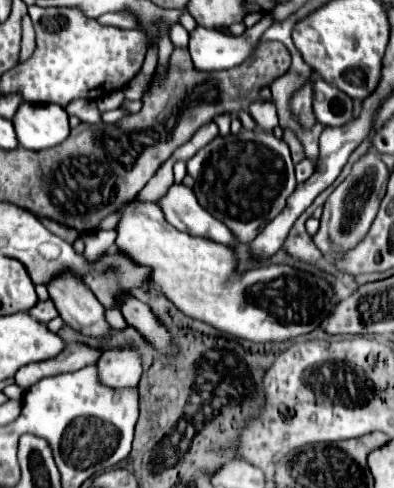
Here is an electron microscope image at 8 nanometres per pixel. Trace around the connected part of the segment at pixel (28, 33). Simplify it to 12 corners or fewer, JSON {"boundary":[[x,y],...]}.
{"boundary":[[23,16],[23,40],[19,62],[35,50],[35,30],[29,16]]}

